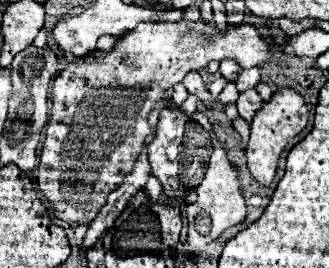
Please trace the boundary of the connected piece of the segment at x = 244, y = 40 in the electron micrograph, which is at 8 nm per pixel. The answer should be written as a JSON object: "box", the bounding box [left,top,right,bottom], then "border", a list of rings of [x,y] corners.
{"box":[38,22,272,224],"border":[[[158,22],[158,24],[140,24],[132,32],[120,36],[110,52],[90,52],[86,58],[76,58],[66,64],[52,82],[52,98],[50,112],[46,124],[46,138],[40,152],[38,164],[38,190],[50,202],[50,210],[56,218],[68,224],[90,224],[94,216],[104,206],[108,194],[118,188],[126,174],[134,168],[134,162],[144,148],[150,132],[148,116],[156,108],[156,104],[164,98],[168,90],[184,80],[190,70],[202,70],[212,60],[234,58],[240,66],[252,68],[272,58],[270,46],[260,38],[254,26],[242,24],[238,28],[228,28],[226,34],[220,34],[218,28],[210,22]]]}

